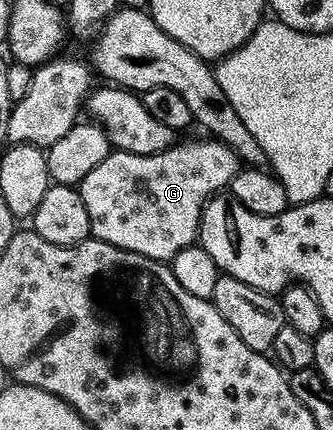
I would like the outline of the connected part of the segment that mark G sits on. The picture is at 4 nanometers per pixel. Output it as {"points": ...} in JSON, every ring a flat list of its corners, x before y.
{"points":[[212,137,201,138,205,139,174,142,166,151,154,155,110,150,108,157,99,161,99,165,95,165,79,185,83,205,87,205,92,238,162,261,171,261,184,247,194,246,201,225,201,210,206,201,224,192,239,170,237,155,227,144]]}

